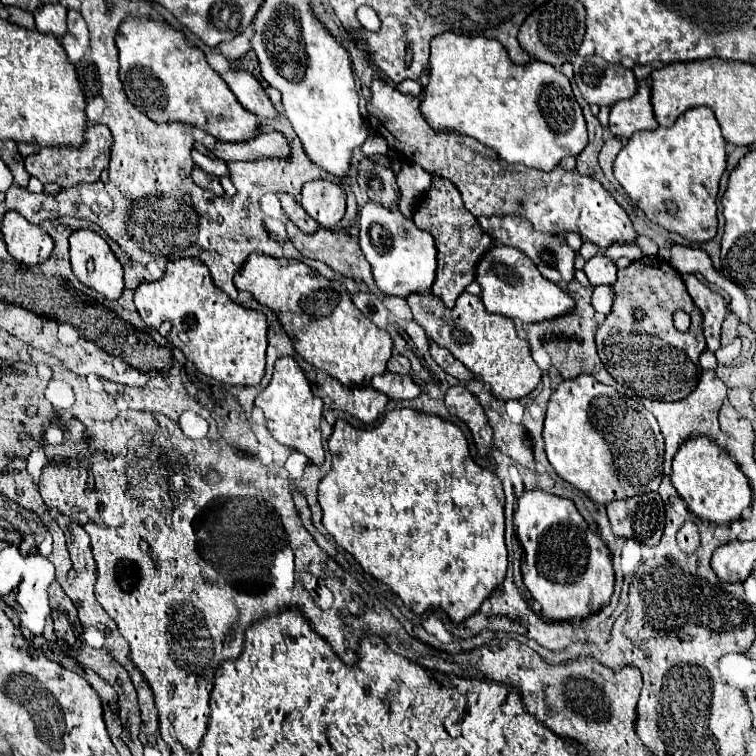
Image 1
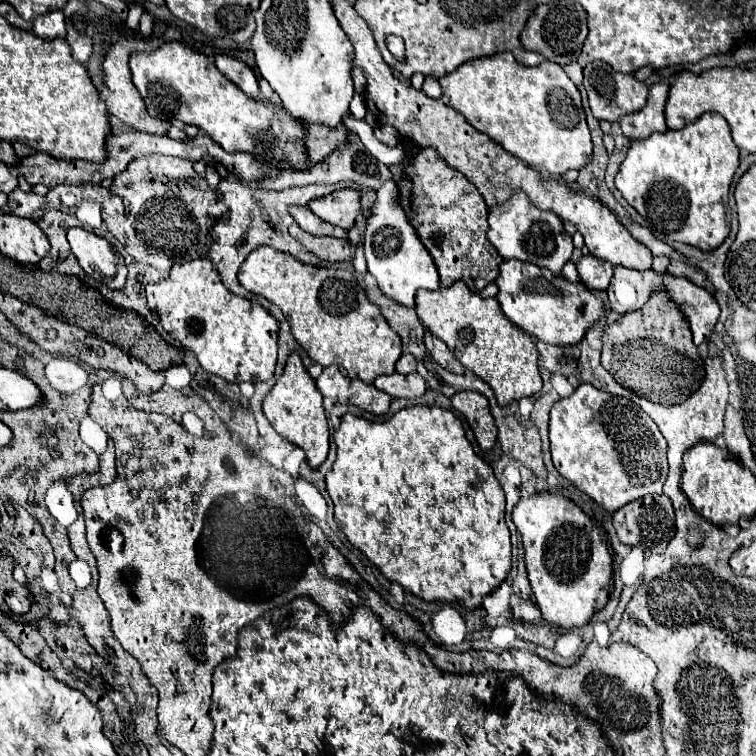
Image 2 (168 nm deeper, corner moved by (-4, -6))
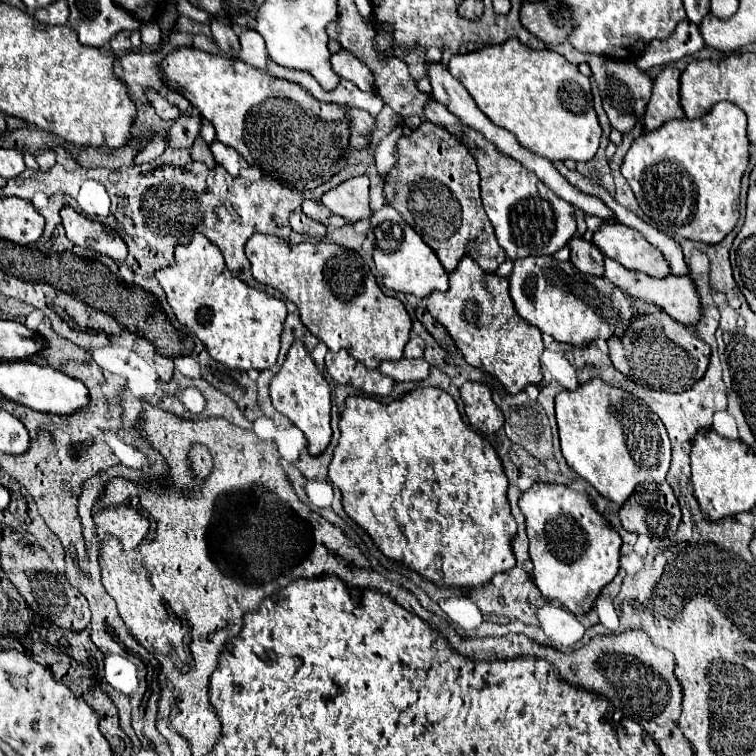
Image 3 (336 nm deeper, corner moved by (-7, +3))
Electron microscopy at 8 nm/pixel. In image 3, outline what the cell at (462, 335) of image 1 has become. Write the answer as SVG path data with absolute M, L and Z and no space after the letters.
M463 257L449 273L449 291L431 293L429 313L447 327L457 349L471 367L495 375L509 393L519 393L527 385L539 385L543 379L539 357L543 353L541 331L523 321L509 297L509 279L483 271L471 257Z

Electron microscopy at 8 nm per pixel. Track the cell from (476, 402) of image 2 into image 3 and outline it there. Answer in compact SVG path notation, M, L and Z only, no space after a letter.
M467 381L461 387L465 415L481 433L495 433L503 427L503 413L491 399L491 389L485 383Z

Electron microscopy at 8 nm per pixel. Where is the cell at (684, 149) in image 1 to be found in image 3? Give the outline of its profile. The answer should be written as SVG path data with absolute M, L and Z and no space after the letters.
M717 103L707 115L701 119L681 119L667 121L655 131L647 131L633 141L629 147L621 173L631 185L641 211L653 221L653 225L667 233L683 239L715 245L735 227L739 219L737 203L741 177L749 163L749 139L747 139L747 115L739 111L733 103Z

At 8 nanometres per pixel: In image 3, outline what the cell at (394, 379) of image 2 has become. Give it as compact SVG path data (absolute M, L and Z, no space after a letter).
M403 357L399 361L383 361L379 371L395 381L423 381L429 375L429 363L425 359Z

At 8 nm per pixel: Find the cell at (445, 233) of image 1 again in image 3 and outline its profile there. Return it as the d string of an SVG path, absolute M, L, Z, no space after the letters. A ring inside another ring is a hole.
M423 121L415 131L399 137L397 163L385 175L383 195L385 203L397 209L437 253L445 271L453 271L465 255L473 255L487 273L497 271L497 267L505 261L505 251L499 247L493 225L489 225L481 205L477 163L471 153L465 151L465 147L445 129ZM469 247L485 247L485 255L477 255Z

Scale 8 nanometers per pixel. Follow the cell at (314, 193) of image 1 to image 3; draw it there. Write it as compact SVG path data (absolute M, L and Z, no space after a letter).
M351 177L341 185L327 191L321 199L325 207L329 207L335 215L347 219L347 223L355 223L359 219L371 217L369 207L369 177Z

